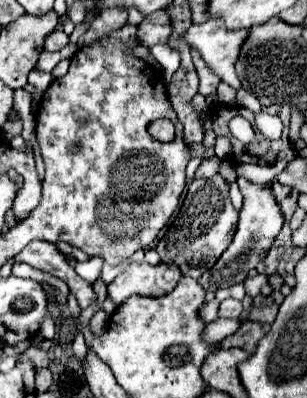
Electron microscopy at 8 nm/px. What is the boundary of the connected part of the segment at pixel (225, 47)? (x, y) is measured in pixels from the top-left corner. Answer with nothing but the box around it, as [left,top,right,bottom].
[182,18,250,88]

